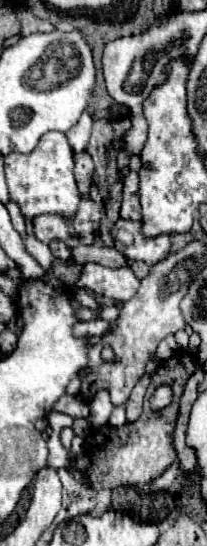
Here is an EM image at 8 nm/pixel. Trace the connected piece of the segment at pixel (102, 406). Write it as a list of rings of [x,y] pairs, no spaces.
[[[99,390],[99,392],[93,396],[93,400],[89,402],[89,410],[91,410],[91,414],[89,414],[87,420],[89,420],[91,428],[99,428],[99,426],[107,424],[109,416],[111,416],[111,412],[113,412],[113,404],[111,404],[109,392]]]

